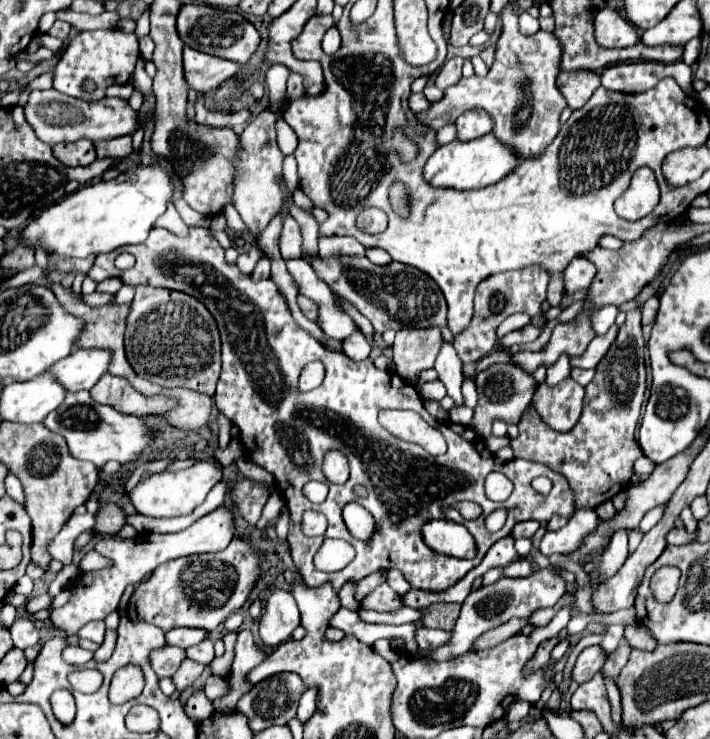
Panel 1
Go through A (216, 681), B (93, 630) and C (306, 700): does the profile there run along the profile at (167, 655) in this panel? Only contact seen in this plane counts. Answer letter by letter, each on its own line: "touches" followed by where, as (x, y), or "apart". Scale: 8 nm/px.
A: apart
B: apart
C: apart

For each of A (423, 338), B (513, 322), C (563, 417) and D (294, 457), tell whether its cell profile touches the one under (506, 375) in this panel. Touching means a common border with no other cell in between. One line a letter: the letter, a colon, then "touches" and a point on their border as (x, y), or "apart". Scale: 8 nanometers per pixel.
A: apart
B: apart
C: touches (529, 401)
D: touches (476, 431)

